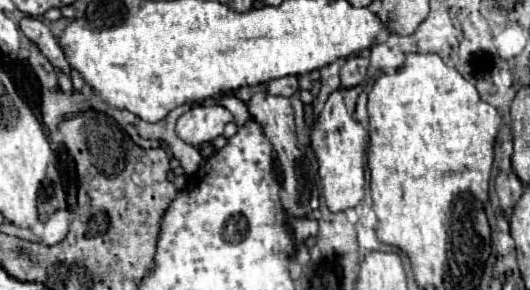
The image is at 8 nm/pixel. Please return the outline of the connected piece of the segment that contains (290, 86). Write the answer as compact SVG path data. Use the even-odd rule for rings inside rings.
M279 77L279 79L273 79L269 81L269 87L267 91L271 95L281 95L281 97L291 97L299 91L299 85L297 85L297 77Z

